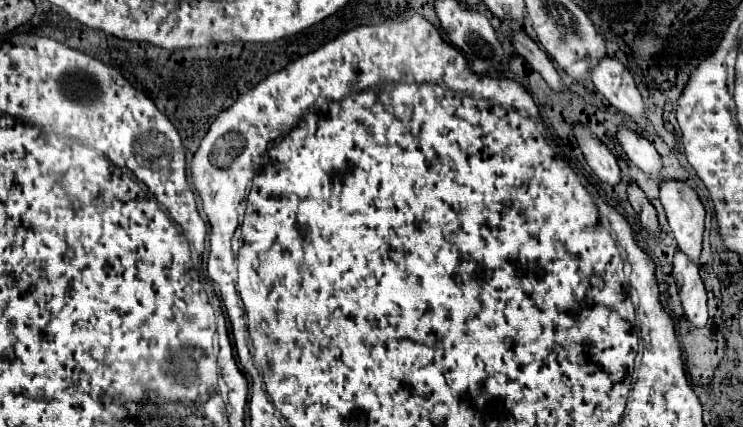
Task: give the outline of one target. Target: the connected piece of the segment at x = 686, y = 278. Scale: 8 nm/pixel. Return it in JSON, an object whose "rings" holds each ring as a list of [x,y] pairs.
{"rings":[[[680,250],[674,254],[674,270],[672,276],[680,288],[680,302],[684,308],[684,316],[696,326],[704,328],[708,322],[708,306],[706,306],[706,290],[704,282],[698,274],[698,266],[690,262]]]}

